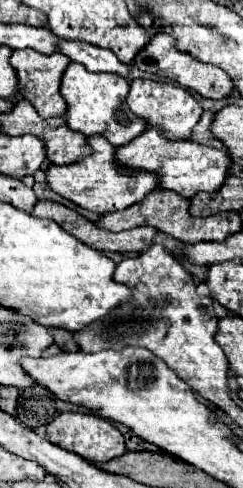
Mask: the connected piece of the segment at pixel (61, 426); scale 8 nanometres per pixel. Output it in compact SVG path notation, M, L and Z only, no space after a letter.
M63 411L63 413L59 413L47 425L47 439L51 443L67 449L67 451L73 451L73 453L81 455L83 459L93 461L93 463L111 461L111 459L121 457L125 453L125 441L123 441L123 435L117 431L117 427L113 427L109 421L105 421L101 417L79 413L79 411Z

